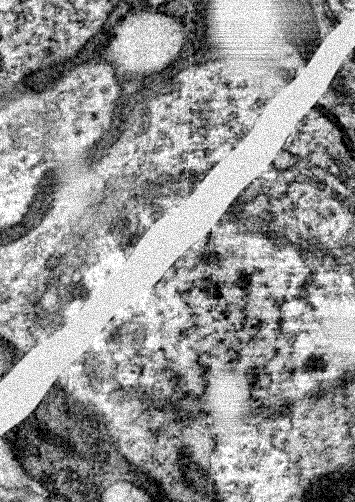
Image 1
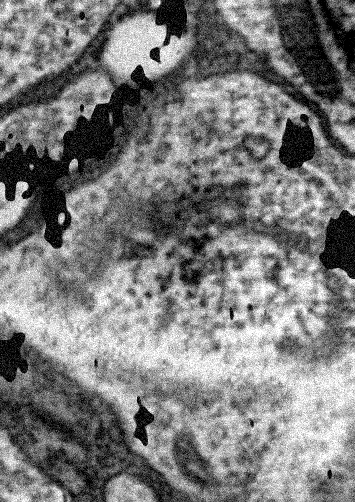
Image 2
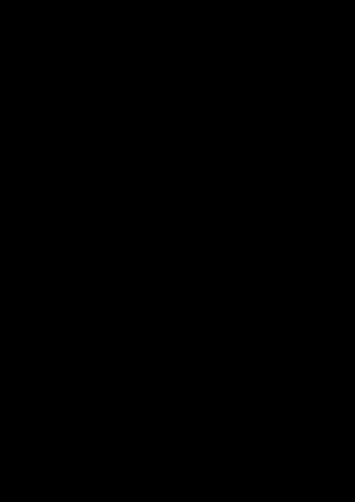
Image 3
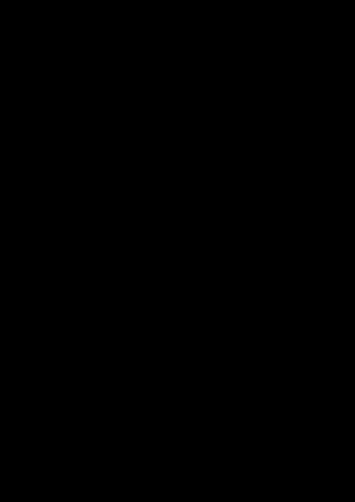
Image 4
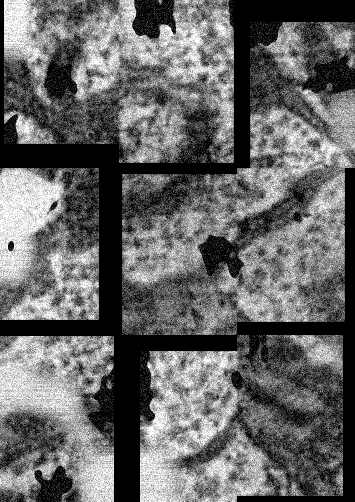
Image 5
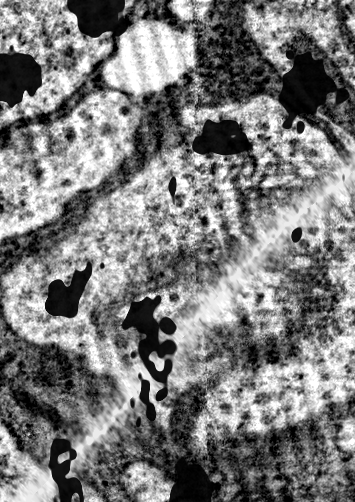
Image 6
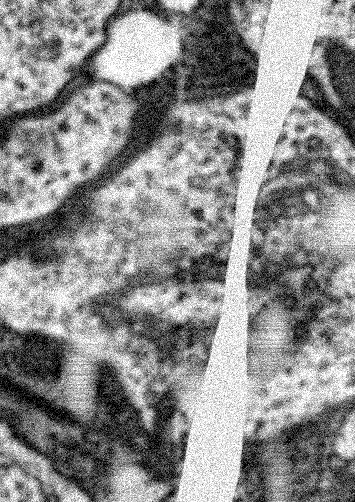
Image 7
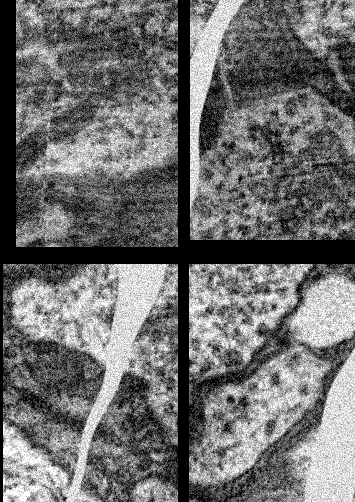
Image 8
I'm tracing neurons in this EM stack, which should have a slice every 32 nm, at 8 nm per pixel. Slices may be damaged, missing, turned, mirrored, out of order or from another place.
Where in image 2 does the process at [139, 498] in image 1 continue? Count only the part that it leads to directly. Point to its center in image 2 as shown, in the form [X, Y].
[134, 501]

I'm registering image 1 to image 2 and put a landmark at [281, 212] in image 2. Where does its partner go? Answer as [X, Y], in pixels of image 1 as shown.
[305, 229]

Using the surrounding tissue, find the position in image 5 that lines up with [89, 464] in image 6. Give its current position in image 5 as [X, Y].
[311, 467]

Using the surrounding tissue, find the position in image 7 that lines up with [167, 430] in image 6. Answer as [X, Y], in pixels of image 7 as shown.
[149, 434]

